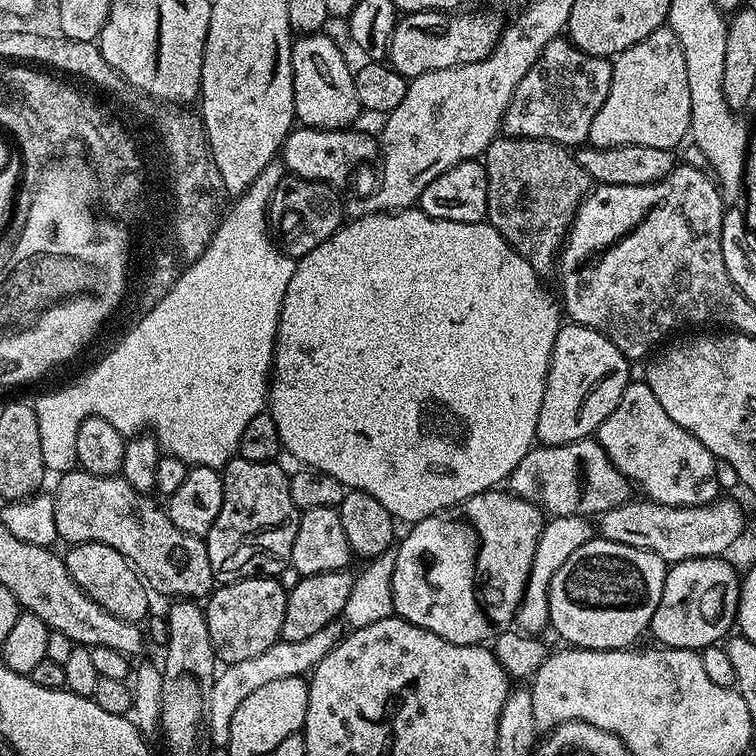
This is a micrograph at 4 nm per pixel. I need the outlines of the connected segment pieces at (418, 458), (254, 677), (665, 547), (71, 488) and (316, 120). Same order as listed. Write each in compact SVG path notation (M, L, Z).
M415 207L406 208L399 212L368 212L363 215L358 217L357 220L349 219L331 238L326 242L322 242L322 246L310 250L310 254L301 256L296 260L294 278L290 278L290 286L286 290L286 298L282 302L280 321L276 331L276 352L272 355L267 407L274 418L274 426L278 426L278 438L285 453L289 452L294 459L301 460L299 462L301 465L317 472L330 474L330 478L338 478L338 482L342 482L345 489L365 492L374 498L378 498L378 502L382 502L382 506L386 506L386 510L390 510L393 518L400 522L405 520L405 525L411 526L417 524L420 520L436 516L440 512L447 512L455 508L456 505L461 504L462 501L470 499L471 496L477 496L503 485L507 481L508 475L514 470L514 466L518 466L518 462L522 462L522 458L526 458L528 451L537 443L538 410L542 410L542 394L546 390L546 378L548 377L548 367L554 350L554 338L558 334L562 323L562 308L557 297L555 300L544 289L544 284L540 281L543 280L541 273L536 272L530 266L530 262L526 262L526 258L518 255L504 241L502 234L498 234L498 230L494 230L491 224L487 222L463 224L462 222L435 220Z
M339 623L327 624L318 630L318 634L310 634L310 638L302 638L302 642L286 642L277 640L270 650L262 650L258 658L250 658L246 662L234 662L221 667L216 674L216 681L208 692L208 735L212 737L213 745L227 745L230 738L230 718L234 718L234 710L238 710L242 698L254 694L261 686L269 682L278 682L278 678L294 678L295 676L307 677L312 669L330 654L330 650L342 638Z
M633 498L622 506L614 506L600 513L598 517L598 536L601 540L618 542L626 546L634 546L638 550L646 550L658 554L669 565L677 564L690 558L723 557L736 544L736 539L745 535L745 509L733 498L717 499L711 504L703 504L697 508L671 508L665 504L655 504L647 498Z
M73 470L57 480L60 481L54 491L54 522L58 522L58 537L65 540L65 545L98 542L102 546L114 546L155 595L157 592L171 598L204 598L213 591L207 543L199 536L178 530L170 522L167 511L151 500L151 495L139 492L119 474L95 476Z
M323 31L300 34L292 41L292 81L294 82L294 110L296 120L305 128L347 128L362 116L358 102L353 65L348 65L344 52Z

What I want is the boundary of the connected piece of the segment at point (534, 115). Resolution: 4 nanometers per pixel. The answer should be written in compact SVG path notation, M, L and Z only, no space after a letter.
M567 38L552 40L526 78L518 82L504 115L503 131L525 140L542 138L565 146L583 145L590 134L594 114L602 110L606 94L610 94L611 81L612 66L605 57L586 54Z

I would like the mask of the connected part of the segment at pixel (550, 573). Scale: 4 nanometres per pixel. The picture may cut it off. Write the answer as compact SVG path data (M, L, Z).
M554 516L541 527L538 546L534 550L534 562L530 566L528 585L516 612L515 627L525 634L540 634L549 627L548 615L550 614L550 582L558 570L562 570L562 562L578 550L587 540L593 539L594 524L586 516Z

